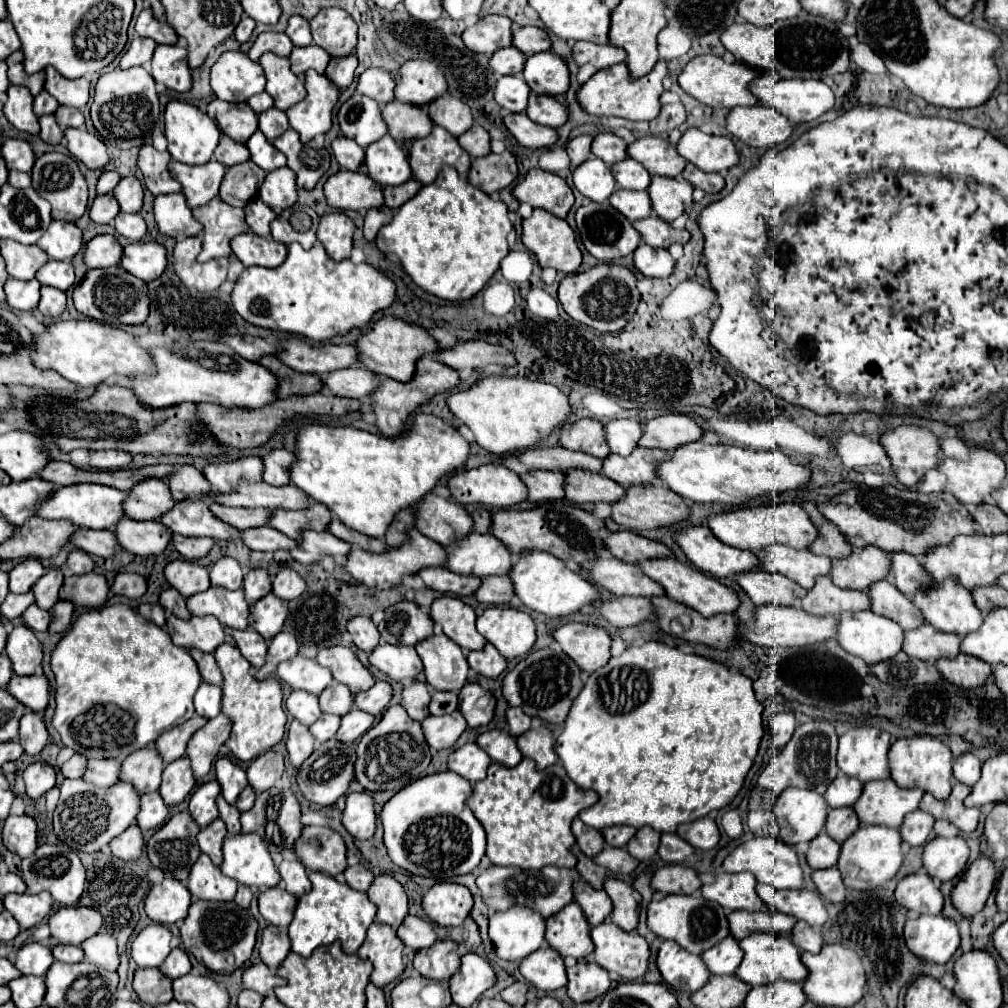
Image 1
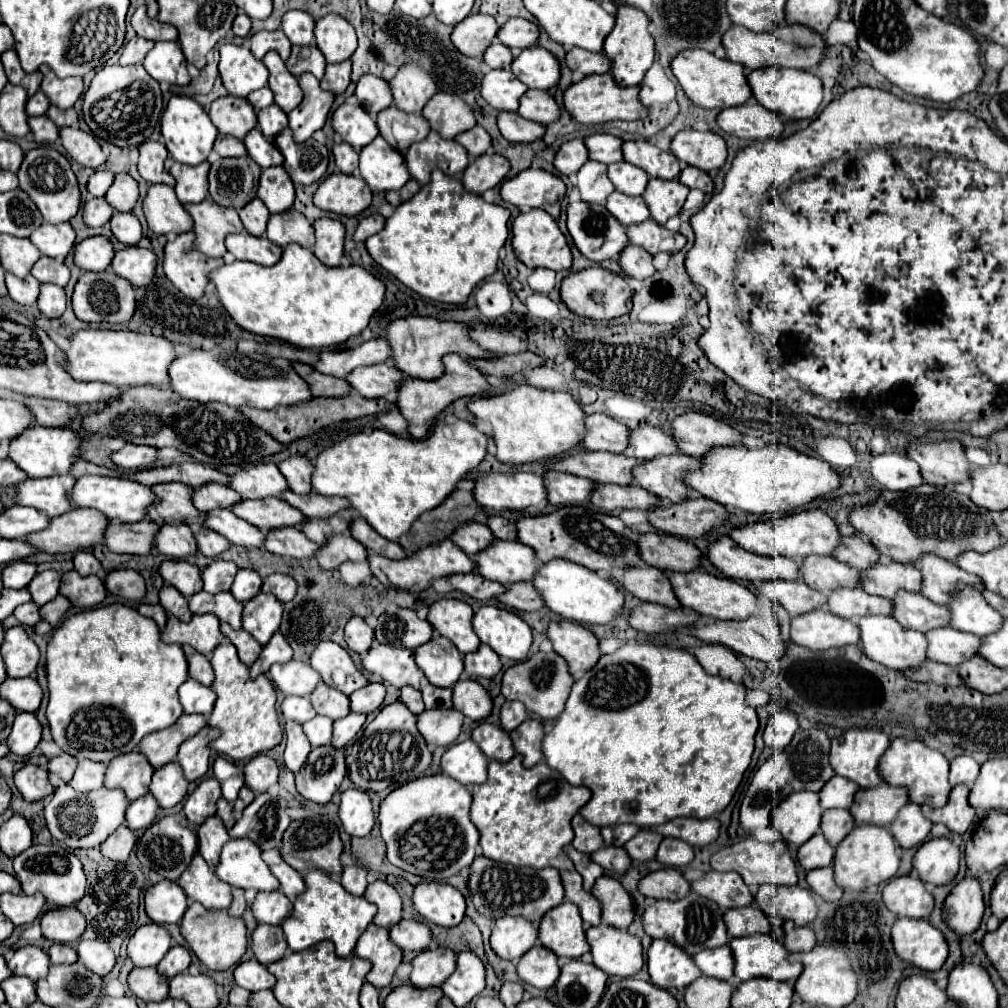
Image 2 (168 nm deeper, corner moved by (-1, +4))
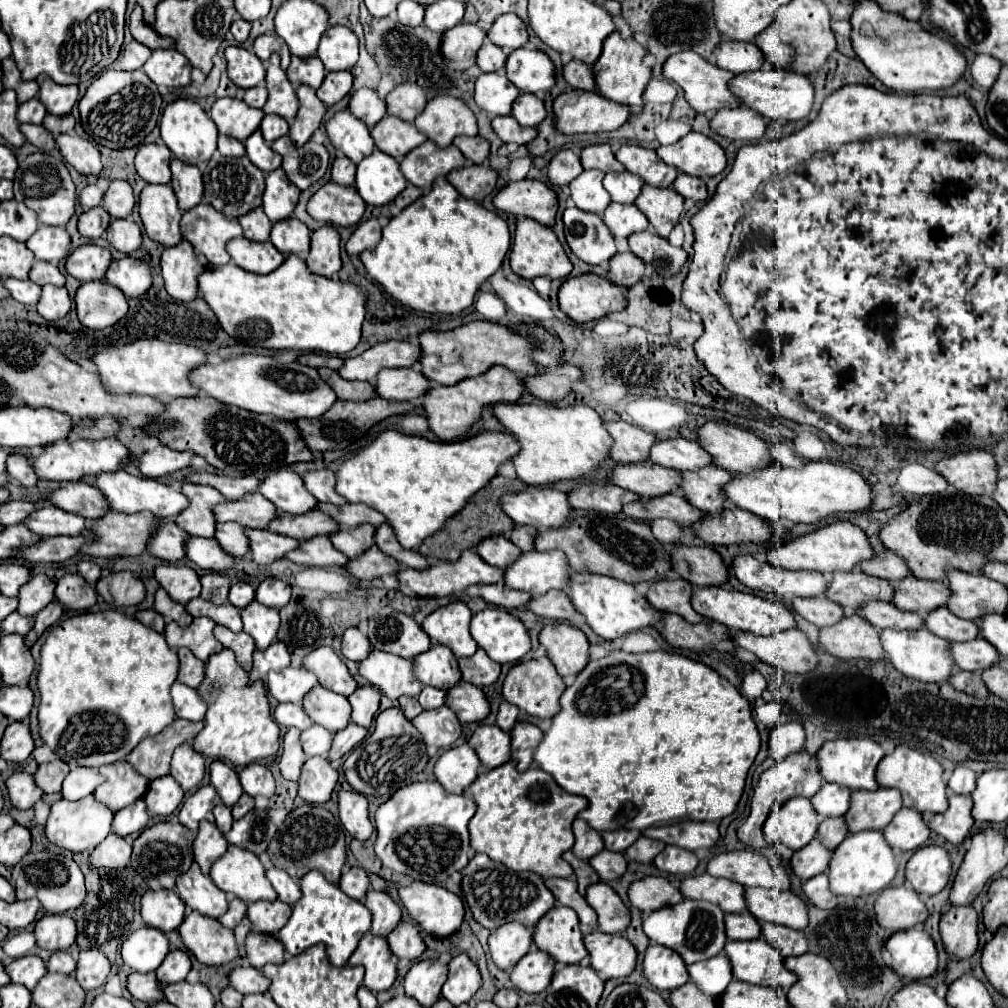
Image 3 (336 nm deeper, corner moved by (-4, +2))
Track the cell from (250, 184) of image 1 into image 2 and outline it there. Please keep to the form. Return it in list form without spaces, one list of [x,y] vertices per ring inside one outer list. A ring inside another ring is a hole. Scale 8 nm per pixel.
[[[246,155],[218,159],[210,167],[210,195],[222,207],[240,209],[256,195],[258,165]]]

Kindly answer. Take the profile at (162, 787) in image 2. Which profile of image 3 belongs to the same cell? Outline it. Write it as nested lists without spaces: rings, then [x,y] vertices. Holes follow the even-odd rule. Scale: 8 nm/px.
[[[171,775],[151,781],[147,793],[143,795],[147,811],[151,815],[161,815],[161,817],[171,815],[181,805],[181,799],[183,799],[183,791],[179,789],[177,781]]]

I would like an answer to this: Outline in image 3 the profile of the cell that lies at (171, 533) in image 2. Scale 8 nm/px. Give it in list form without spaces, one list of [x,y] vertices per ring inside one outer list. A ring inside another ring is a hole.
[[[191,537],[187,541],[187,559],[195,561],[201,569],[223,573],[233,567],[235,559],[223,551],[217,539],[203,539],[203,537]]]

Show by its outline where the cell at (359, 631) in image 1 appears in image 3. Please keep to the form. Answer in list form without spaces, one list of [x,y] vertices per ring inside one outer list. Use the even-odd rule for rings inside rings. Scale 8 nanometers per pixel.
[[[357,627],[347,629],[343,635],[343,641],[341,641],[341,653],[345,659],[361,663],[371,653],[371,645],[369,645],[367,635],[363,635]]]

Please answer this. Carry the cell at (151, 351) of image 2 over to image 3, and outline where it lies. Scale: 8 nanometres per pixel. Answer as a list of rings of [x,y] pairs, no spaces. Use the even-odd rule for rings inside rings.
[[[143,339],[117,349],[99,349],[93,361],[99,367],[99,375],[105,389],[109,389],[111,393],[135,393],[159,399],[197,397],[199,389],[189,381],[189,373],[195,367],[207,363],[205,353],[201,349],[183,343],[165,343],[161,339]]]

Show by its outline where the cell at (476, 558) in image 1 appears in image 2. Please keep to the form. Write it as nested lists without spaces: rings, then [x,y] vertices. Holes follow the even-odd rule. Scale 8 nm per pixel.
[[[494,539],[490,547],[472,555],[472,559],[476,565],[474,571],[478,575],[502,585],[514,581],[530,581],[538,567],[534,549],[520,541]]]

